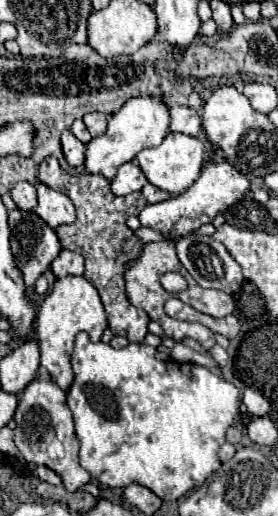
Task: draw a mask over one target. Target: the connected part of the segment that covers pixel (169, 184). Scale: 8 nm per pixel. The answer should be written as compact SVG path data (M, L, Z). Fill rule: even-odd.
M168 133L158 147L150 147L150 149L140 151L136 155L136 161L152 185L156 185L158 189L176 197L176 195L184 193L198 179L204 157L206 157L204 145L196 137L188 137L182 133Z

